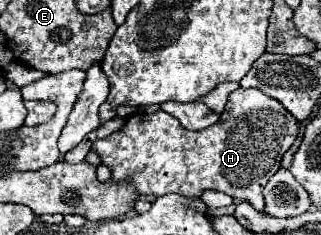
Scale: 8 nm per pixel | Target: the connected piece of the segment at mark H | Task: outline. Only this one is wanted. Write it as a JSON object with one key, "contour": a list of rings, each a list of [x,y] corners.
{"contour":[[[236,89],[234,93],[230,93],[220,121],[208,129],[188,131],[178,123],[178,119],[162,109],[156,113],[134,113],[116,133],[94,141],[92,151],[98,153],[102,165],[112,171],[112,183],[130,183],[134,185],[138,195],[160,197],[166,193],[180,193],[186,197],[200,197],[200,191],[216,189],[232,195],[234,199],[240,197],[248,201],[256,211],[264,211],[262,190],[274,169],[280,167],[280,159],[294,143],[296,135],[298,121],[276,99],[264,95],[258,89]]]}

